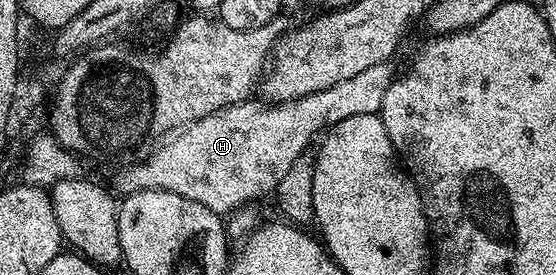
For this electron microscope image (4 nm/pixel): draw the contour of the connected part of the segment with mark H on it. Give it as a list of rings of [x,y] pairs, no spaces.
[[[389,62],[371,65],[369,69],[356,73],[356,77],[348,77],[348,81],[340,81],[340,85],[332,85],[332,89],[324,89],[320,93],[312,93],[308,97],[293,99],[291,103],[263,102],[257,107],[254,101],[233,103],[230,107],[220,109],[188,127],[181,128],[173,137],[167,138],[159,151],[154,151],[143,163],[134,163],[126,167],[114,179],[115,192],[122,191],[123,196],[137,191],[167,191],[180,193],[180,197],[188,197],[188,201],[196,201],[217,215],[225,216],[247,205],[261,195],[277,192],[284,173],[296,161],[296,157],[307,154],[310,142],[317,140],[327,129],[334,127],[348,117],[376,115],[384,105],[384,93],[388,85],[396,77],[396,71],[390,68]]]

